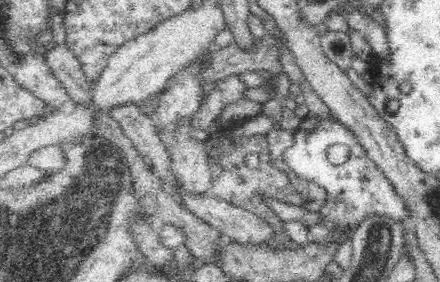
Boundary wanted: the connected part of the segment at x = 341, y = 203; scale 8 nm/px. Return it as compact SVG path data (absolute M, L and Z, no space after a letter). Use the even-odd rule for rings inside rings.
M317 118L319 121L319 126L315 130L296 129L295 134L293 134L294 143L291 148L283 154L283 161L289 166L292 172L299 175L299 179L303 182L315 182L318 186L321 186L326 192L326 204L319 210L321 218L323 221L320 224L311 226L308 229L308 239L309 243L313 244L323 244L323 242L337 242L337 240L342 240L342 244L348 238L352 239L353 234L355 234L355 229L358 227L358 224L365 220L365 218L371 218L371 216L389 216L396 221L405 221L409 222L409 211L403 203L403 199L395 193L395 189L391 187L391 184L388 183L385 175L379 171L376 167L376 164L368 157L368 154L365 152L362 144L359 144L359 141L356 139L356 136L348 130L348 128L338 122L335 122L331 119L322 119ZM331 144L345 144L349 147L349 156L345 162L342 164L332 164L327 158L327 148Z

